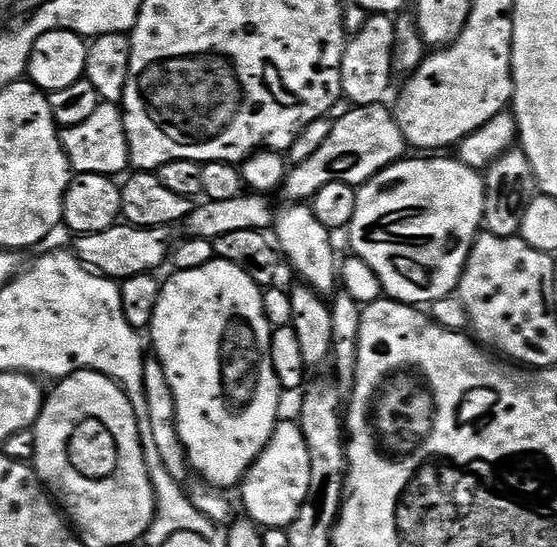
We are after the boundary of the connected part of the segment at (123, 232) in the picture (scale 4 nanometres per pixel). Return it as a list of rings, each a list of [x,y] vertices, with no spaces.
[[[118,222],[107,230],[80,233],[71,248],[86,268],[96,272],[98,276],[120,282],[127,278],[156,273],[156,268],[164,260],[166,263],[170,259],[175,247],[173,232],[174,229],[170,226],[140,228],[134,224]]]

